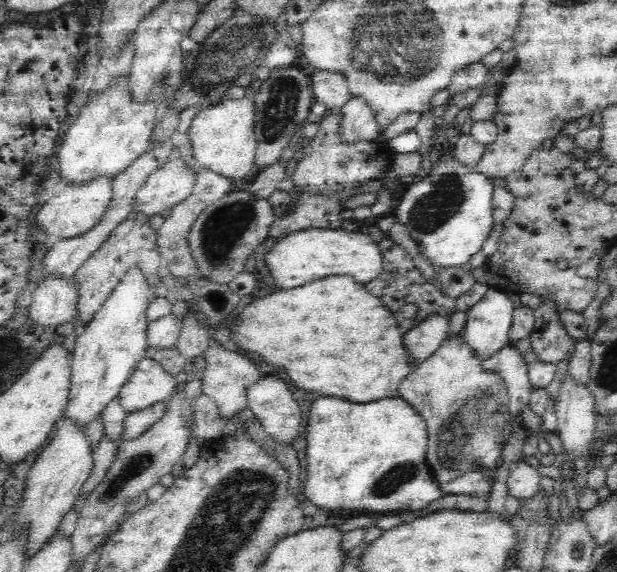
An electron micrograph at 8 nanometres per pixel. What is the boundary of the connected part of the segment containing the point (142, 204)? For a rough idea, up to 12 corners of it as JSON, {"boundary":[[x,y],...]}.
{"boundary":[[171,158],[136,192],[131,211],[154,217],[192,191],[193,169]]}

